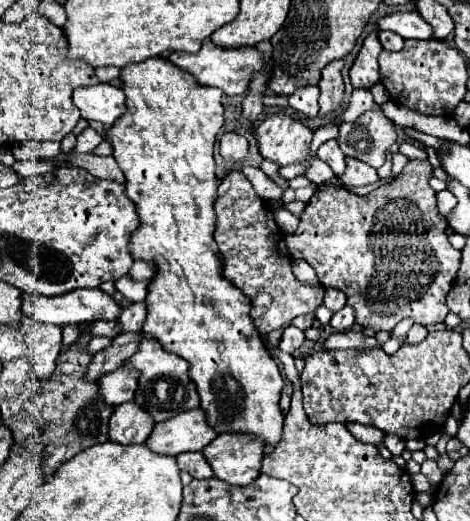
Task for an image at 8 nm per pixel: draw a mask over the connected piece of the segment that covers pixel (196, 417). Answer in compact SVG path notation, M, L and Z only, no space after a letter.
M195 408L155 424L145 446L155 454L177 456L183 452L203 450L215 436L215 430L205 420L205 412Z

